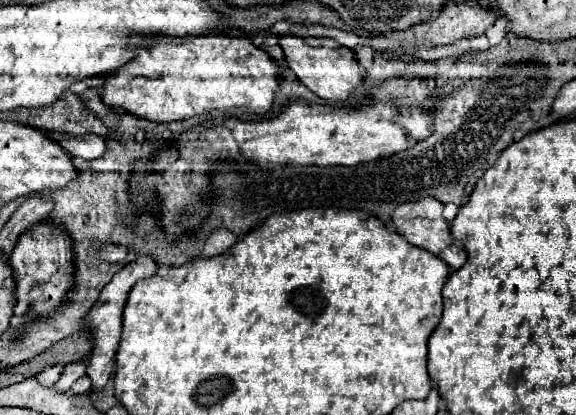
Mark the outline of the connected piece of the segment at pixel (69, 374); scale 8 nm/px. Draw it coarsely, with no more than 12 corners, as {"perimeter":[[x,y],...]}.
{"perimeter":[[72,362],[64,368],[56,392],[66,394],[86,374],[86,362]]}

